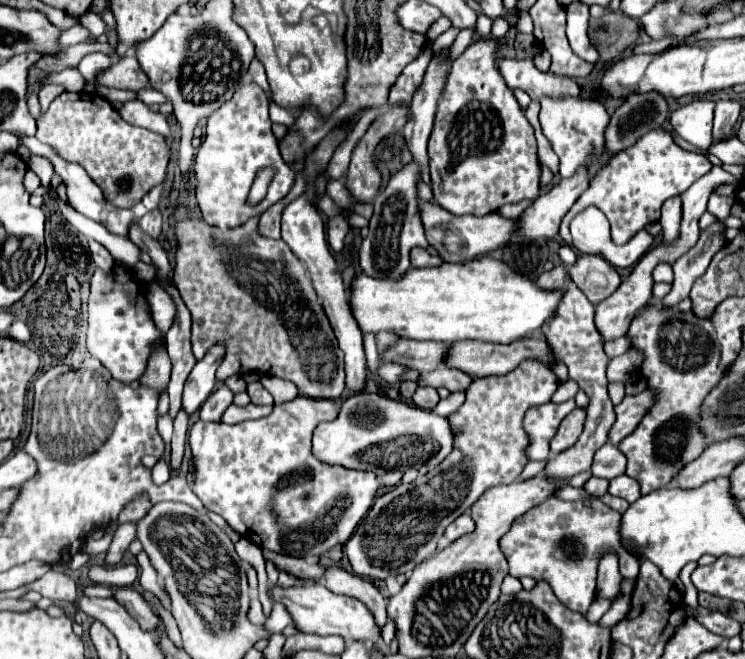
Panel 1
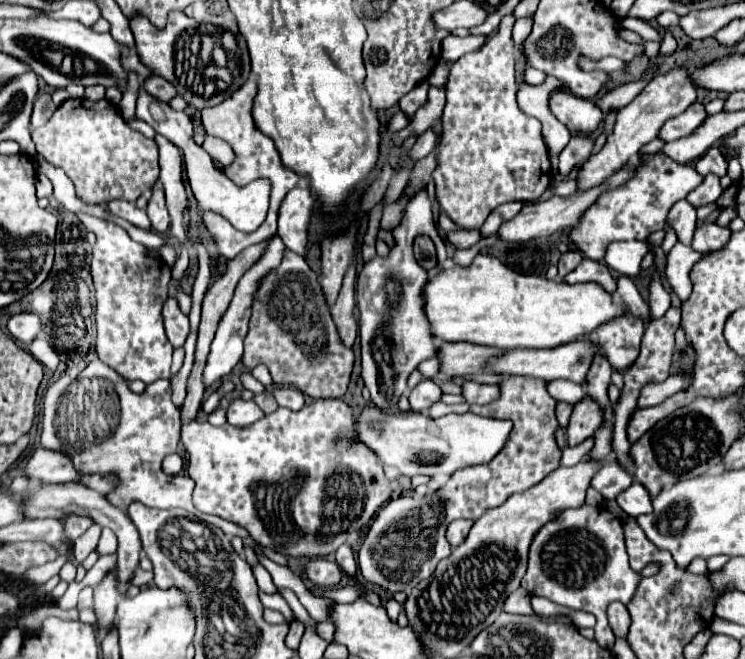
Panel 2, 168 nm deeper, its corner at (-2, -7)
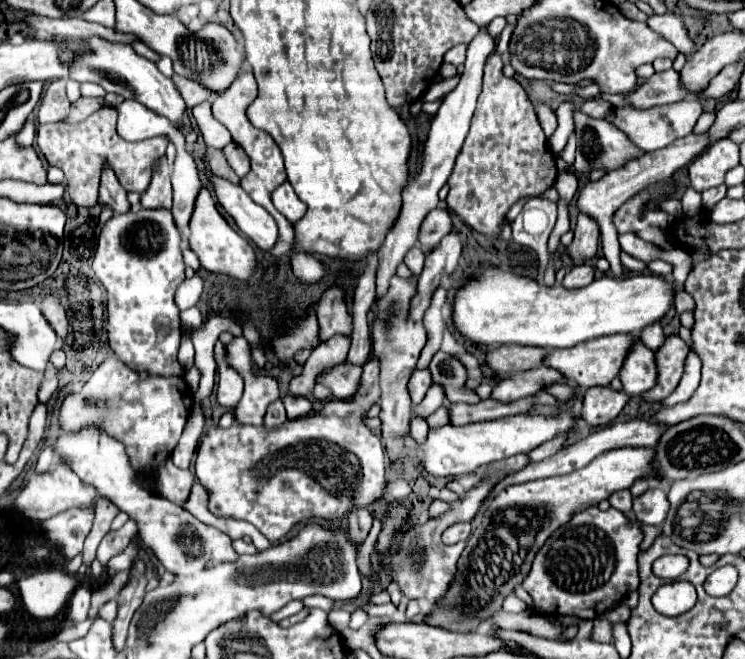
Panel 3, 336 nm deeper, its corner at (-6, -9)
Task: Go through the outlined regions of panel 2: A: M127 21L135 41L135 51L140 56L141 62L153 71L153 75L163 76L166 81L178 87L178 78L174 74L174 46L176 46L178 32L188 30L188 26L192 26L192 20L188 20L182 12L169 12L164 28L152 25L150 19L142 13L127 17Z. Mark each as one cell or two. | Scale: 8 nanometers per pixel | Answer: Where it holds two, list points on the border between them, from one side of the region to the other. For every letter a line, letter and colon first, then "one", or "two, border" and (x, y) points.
A: one

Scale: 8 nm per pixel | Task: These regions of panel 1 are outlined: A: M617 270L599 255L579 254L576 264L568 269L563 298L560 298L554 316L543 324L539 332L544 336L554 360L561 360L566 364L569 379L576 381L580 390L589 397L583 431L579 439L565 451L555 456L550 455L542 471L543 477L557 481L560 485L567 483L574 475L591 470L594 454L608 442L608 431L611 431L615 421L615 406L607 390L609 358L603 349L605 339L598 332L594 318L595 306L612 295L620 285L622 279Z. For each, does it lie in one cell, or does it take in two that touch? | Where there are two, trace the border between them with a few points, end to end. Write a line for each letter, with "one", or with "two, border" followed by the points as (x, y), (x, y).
A: two, border (568, 274), (569, 278), (594, 306)

